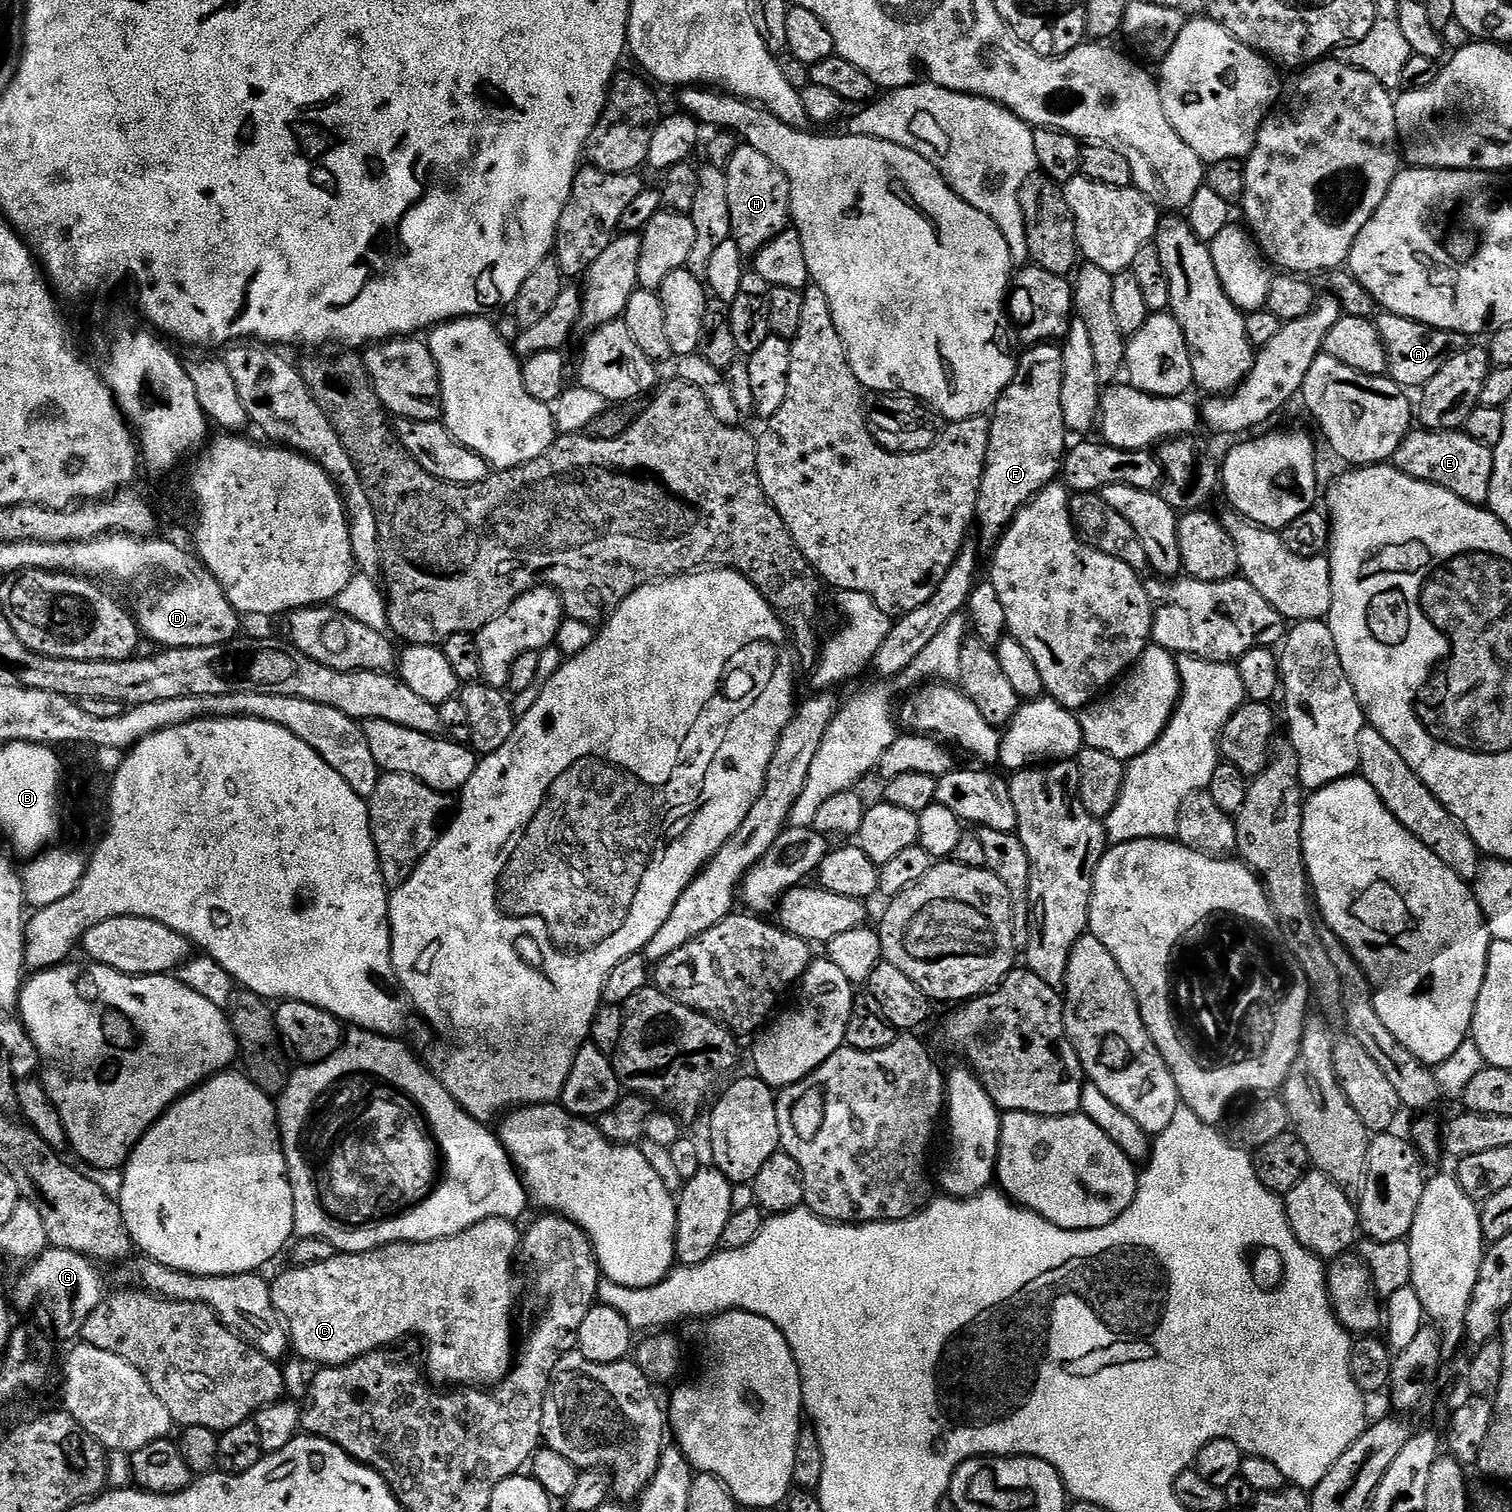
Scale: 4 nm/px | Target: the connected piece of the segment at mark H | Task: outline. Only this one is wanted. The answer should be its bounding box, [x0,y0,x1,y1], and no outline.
[726,147,792,258]

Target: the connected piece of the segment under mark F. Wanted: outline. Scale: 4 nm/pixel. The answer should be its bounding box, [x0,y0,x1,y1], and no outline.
[974,343,1070,546]

